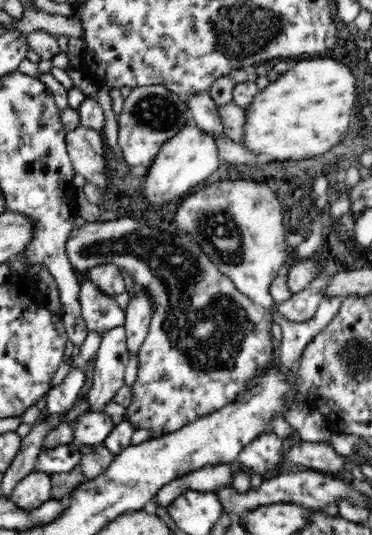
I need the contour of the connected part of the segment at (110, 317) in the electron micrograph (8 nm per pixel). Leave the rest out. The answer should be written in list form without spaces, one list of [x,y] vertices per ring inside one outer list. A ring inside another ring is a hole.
[[[91,281],[79,282],[79,303],[83,319],[91,332],[107,332],[124,327],[125,310],[115,299],[99,291]]]

